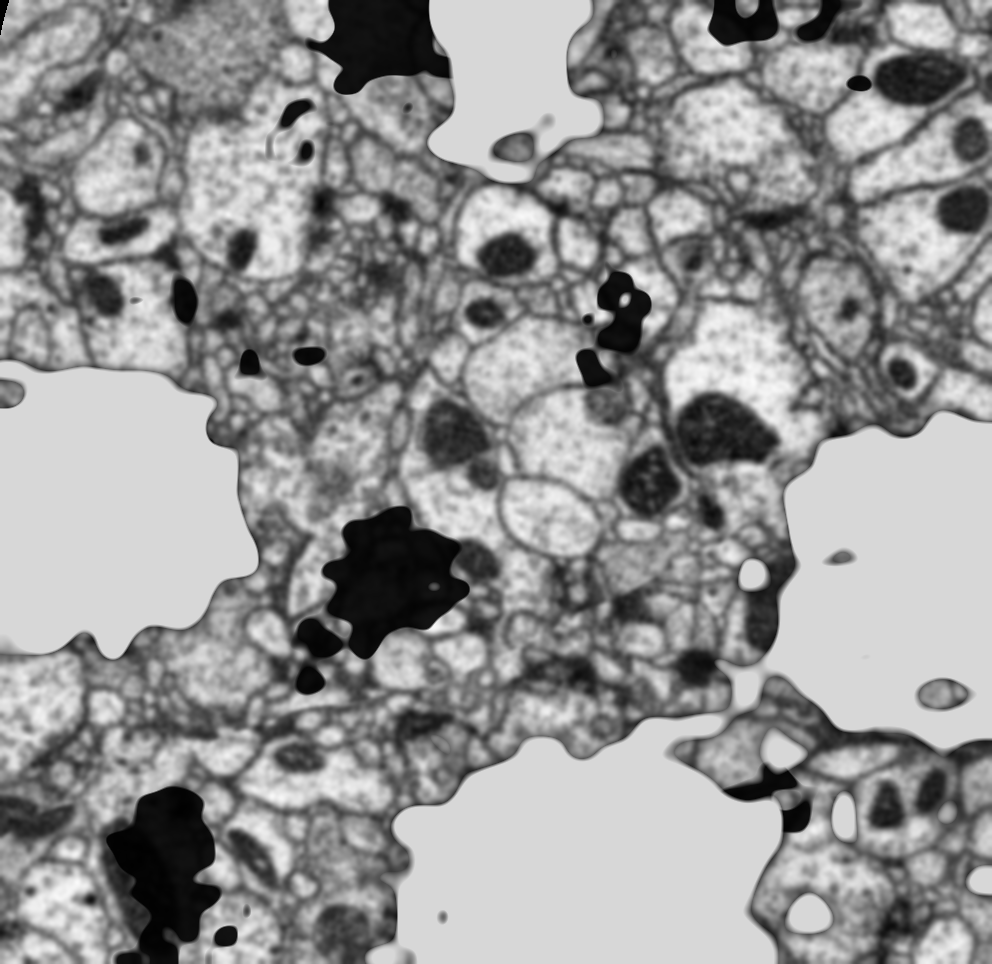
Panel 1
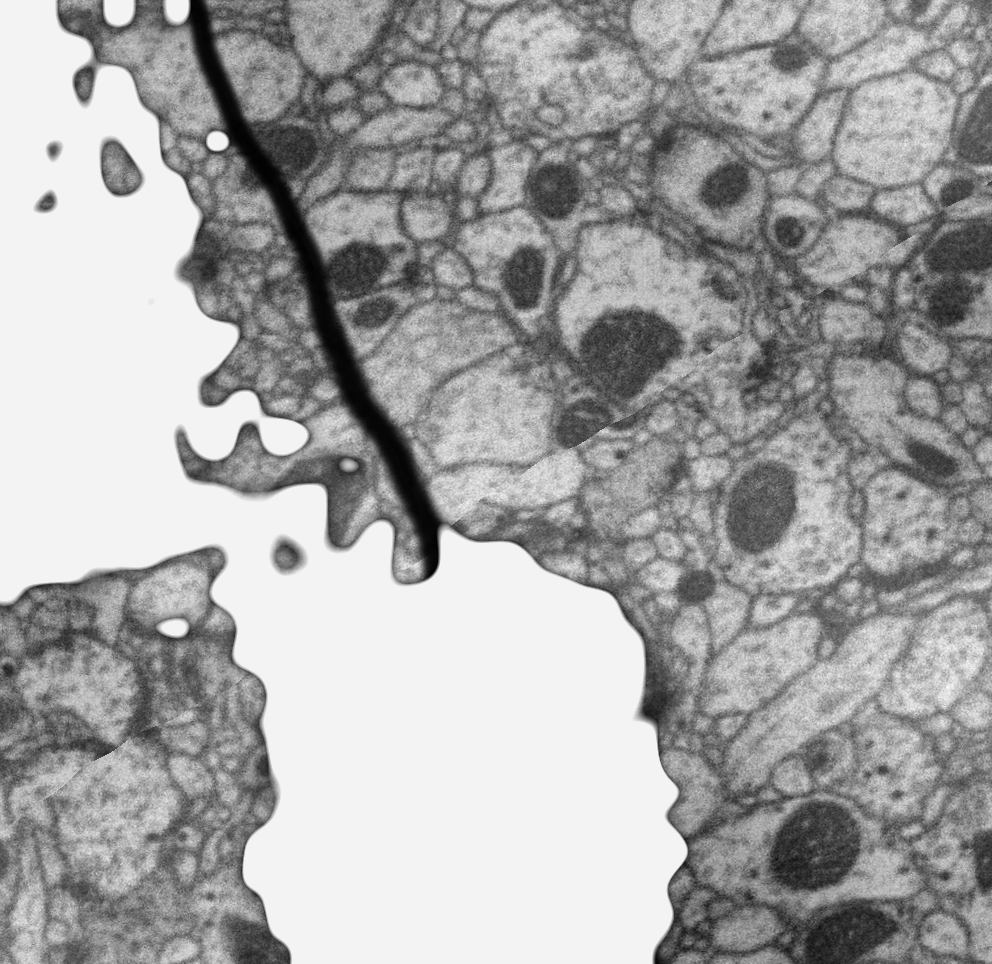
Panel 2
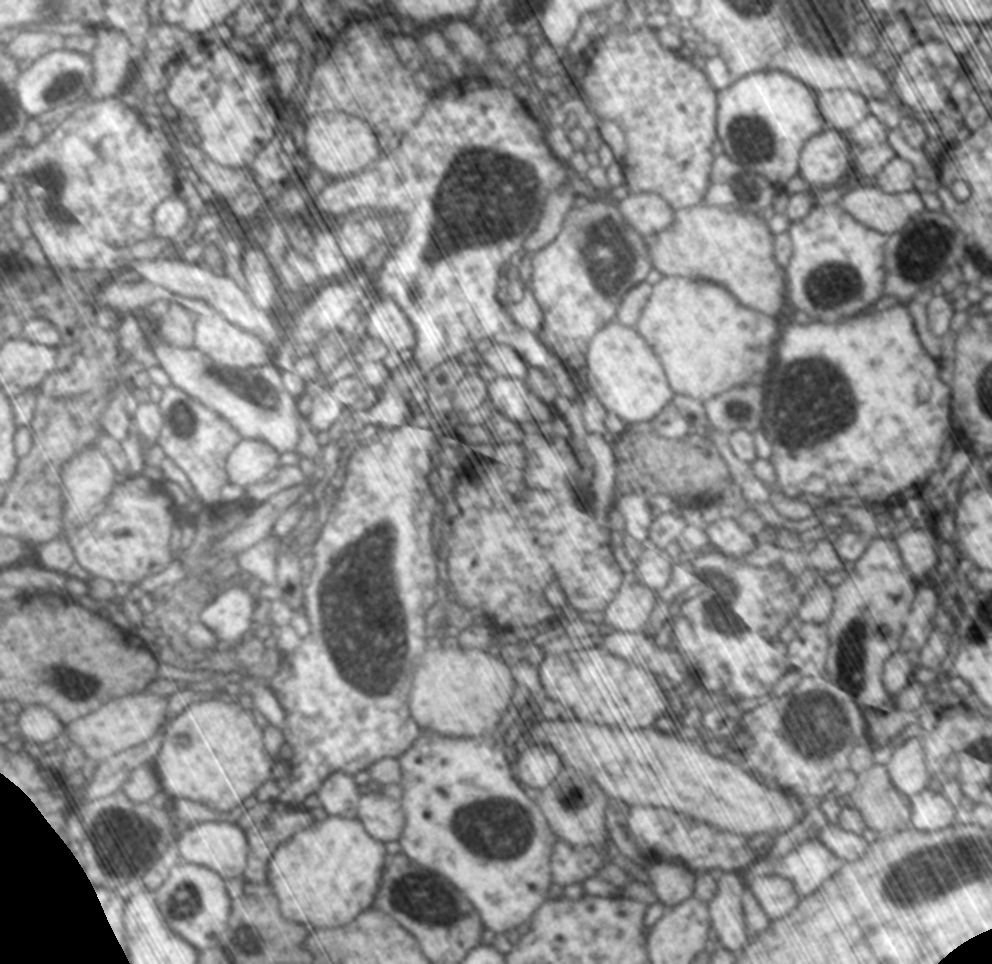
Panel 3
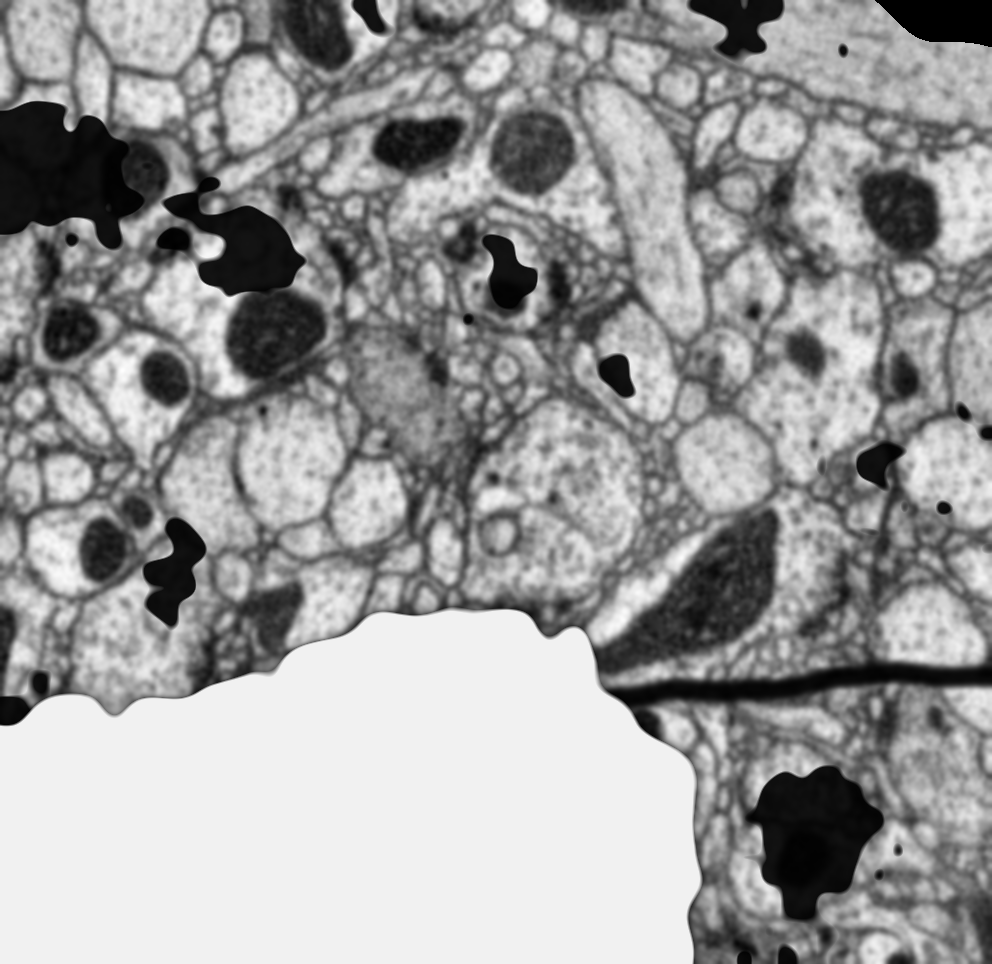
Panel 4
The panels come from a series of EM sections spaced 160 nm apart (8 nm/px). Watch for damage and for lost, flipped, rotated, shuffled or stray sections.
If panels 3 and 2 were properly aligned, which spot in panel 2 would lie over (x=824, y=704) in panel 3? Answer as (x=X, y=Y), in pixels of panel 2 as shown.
(x=887, y=499)

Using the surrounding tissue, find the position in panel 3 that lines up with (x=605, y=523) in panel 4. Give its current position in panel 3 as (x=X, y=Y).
(x=481, y=567)

